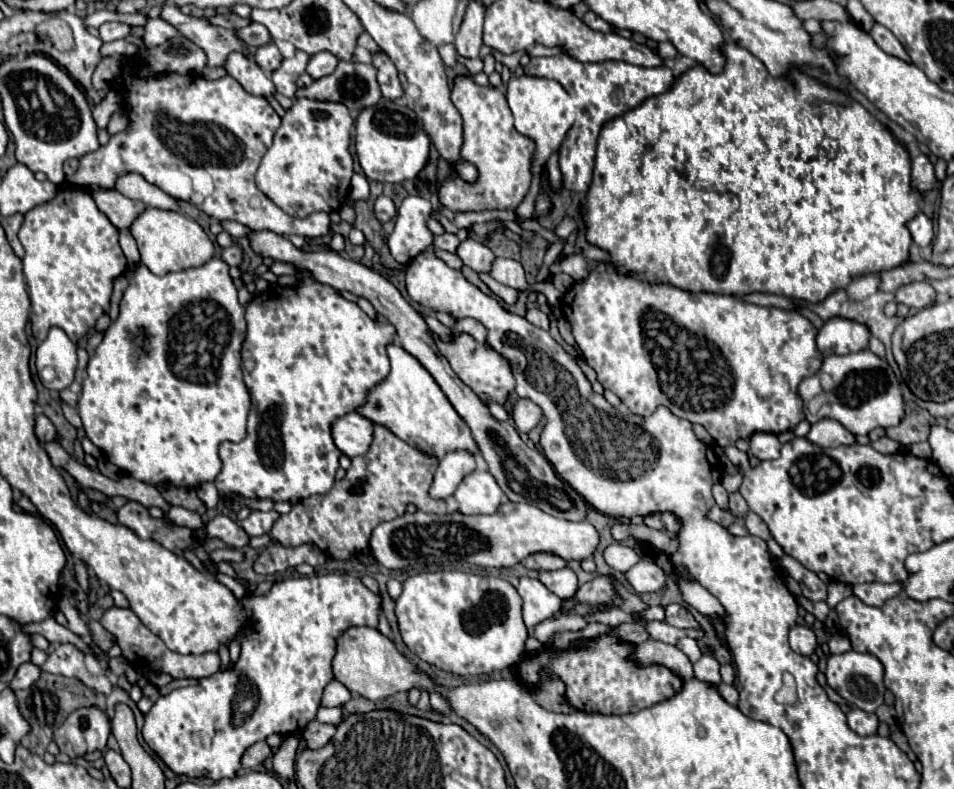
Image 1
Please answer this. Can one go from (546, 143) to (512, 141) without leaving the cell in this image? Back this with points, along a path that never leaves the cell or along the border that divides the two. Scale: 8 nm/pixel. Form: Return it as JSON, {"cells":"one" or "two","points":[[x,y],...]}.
{"cells":"two","points":[[505,90],[515,128],[521,134],[534,140],[536,144],[531,188],[522,203],[515,210]]}

